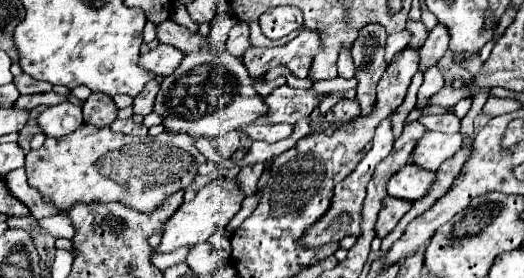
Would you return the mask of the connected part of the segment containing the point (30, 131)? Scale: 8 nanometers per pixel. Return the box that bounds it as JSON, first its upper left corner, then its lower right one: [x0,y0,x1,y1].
[18,106,46,152]

